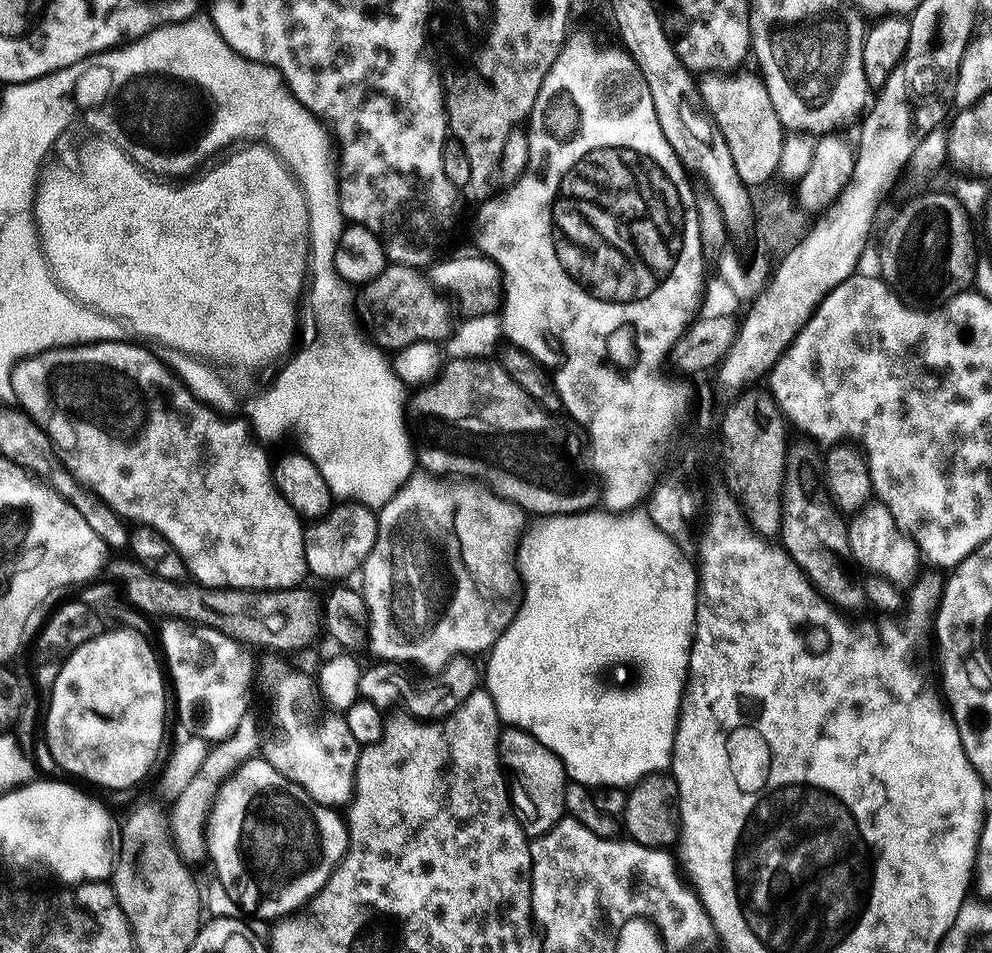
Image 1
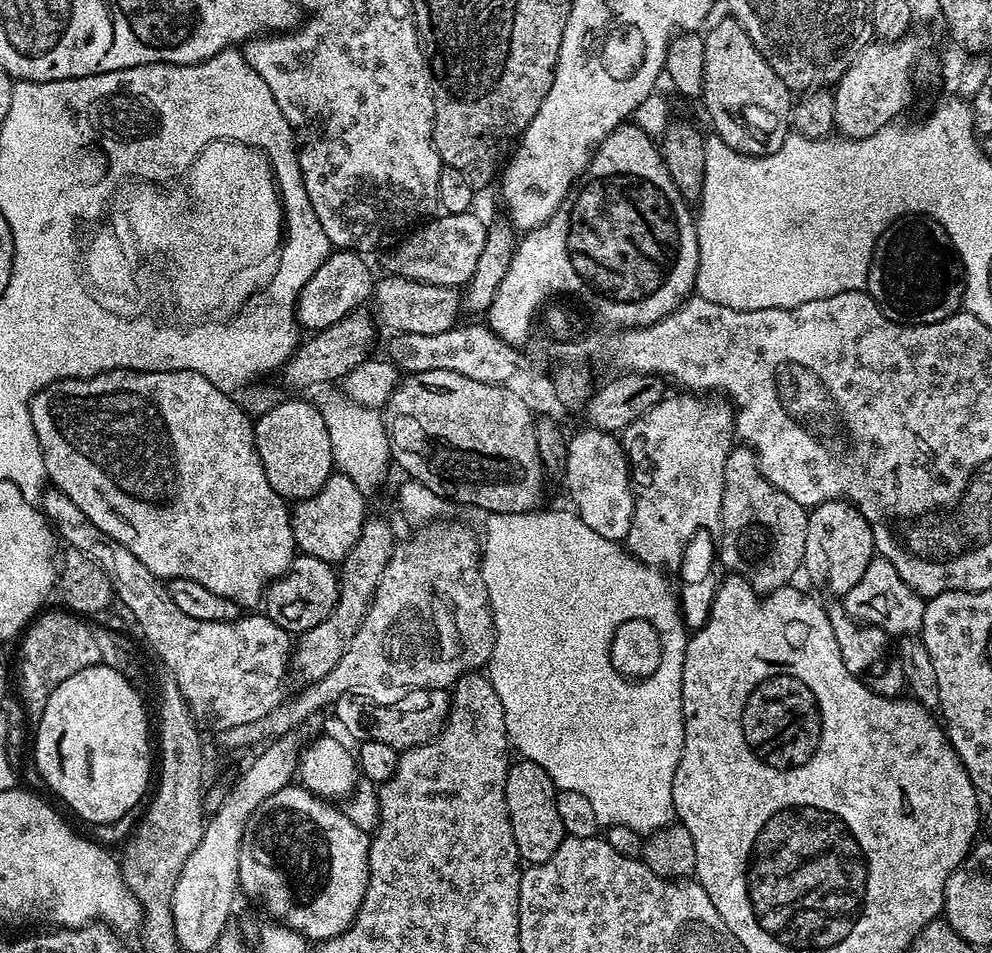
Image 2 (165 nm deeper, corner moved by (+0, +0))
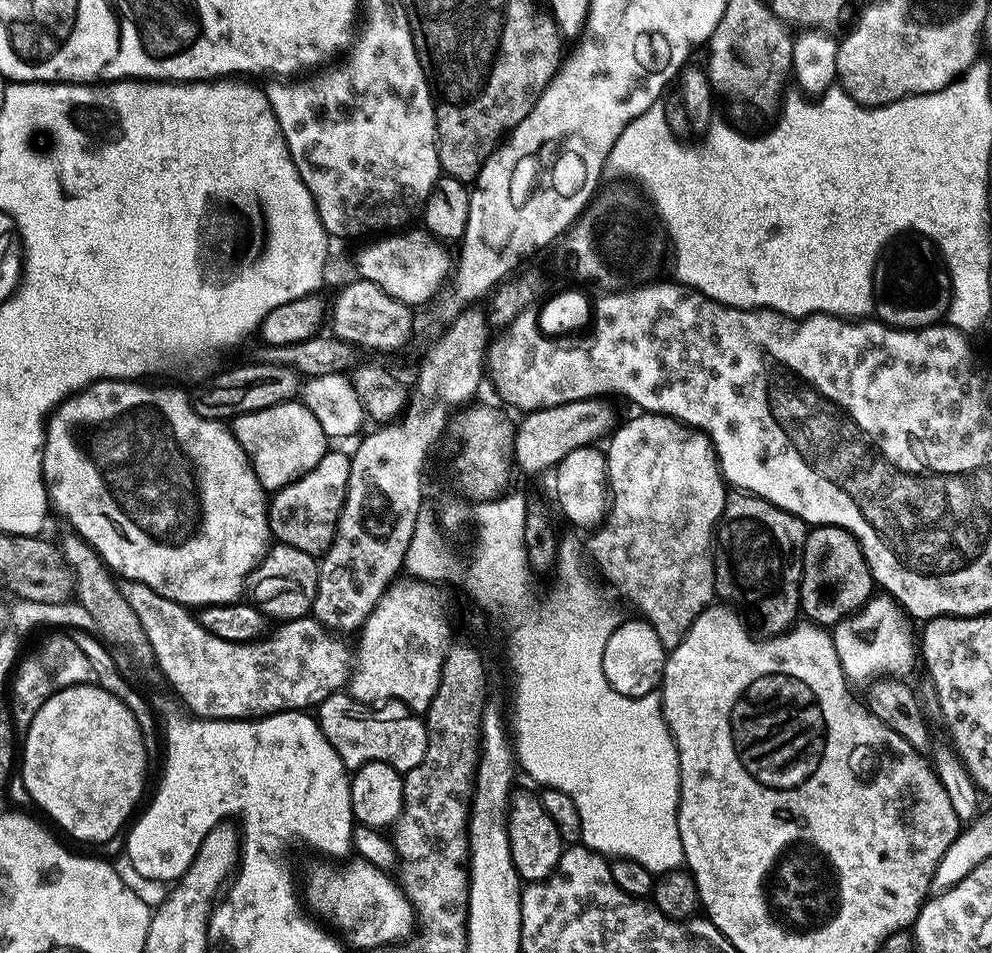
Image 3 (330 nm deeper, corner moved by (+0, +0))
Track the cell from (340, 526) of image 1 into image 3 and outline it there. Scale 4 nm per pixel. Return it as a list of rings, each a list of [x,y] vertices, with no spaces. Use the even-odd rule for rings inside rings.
[[[329,450],[302,478],[271,493],[268,500],[268,531],[281,544],[289,544],[317,558],[324,555],[340,526],[340,512],[348,496],[352,461],[349,453]]]

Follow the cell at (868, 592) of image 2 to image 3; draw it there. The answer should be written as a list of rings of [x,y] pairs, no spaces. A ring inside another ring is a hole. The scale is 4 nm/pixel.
[[[876,594],[859,612],[835,625],[830,635],[845,680],[853,685],[871,685],[885,678],[908,678],[916,660],[918,664],[918,650],[912,646],[912,632],[907,623],[905,613],[891,596]]]

